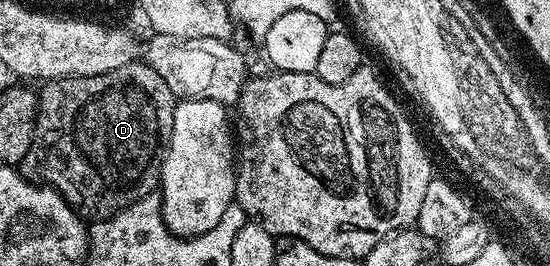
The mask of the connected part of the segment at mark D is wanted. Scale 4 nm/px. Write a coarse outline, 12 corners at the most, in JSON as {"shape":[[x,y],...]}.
{"shape":[[144,63],[37,93],[21,172],[105,221],[161,185],[176,94]]}

